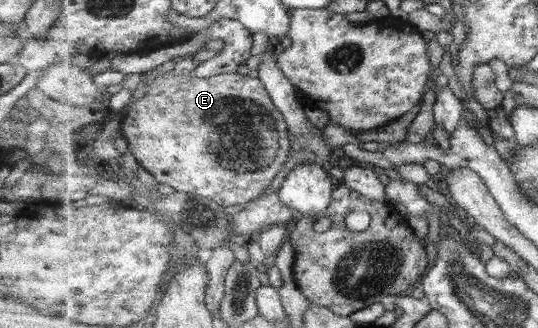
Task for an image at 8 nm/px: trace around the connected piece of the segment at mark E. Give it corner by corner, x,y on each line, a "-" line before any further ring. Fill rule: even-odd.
170,71
162,76
150,77
147,88
148,91
146,91
144,97
133,103
130,109
126,111
125,117
118,120
115,125
122,133
127,144
128,153
132,154
139,165
145,169
146,173
152,175
158,183
167,184
176,191
209,198
222,206
236,206
239,209
258,198
272,184
272,180
278,176
278,172
282,170
284,163
291,157
293,144
291,143
290,126
280,112
275,100
272,100
271,94
259,76
250,78
248,75
236,72
220,73
208,78
198,76
194,71
188,75
174,75

